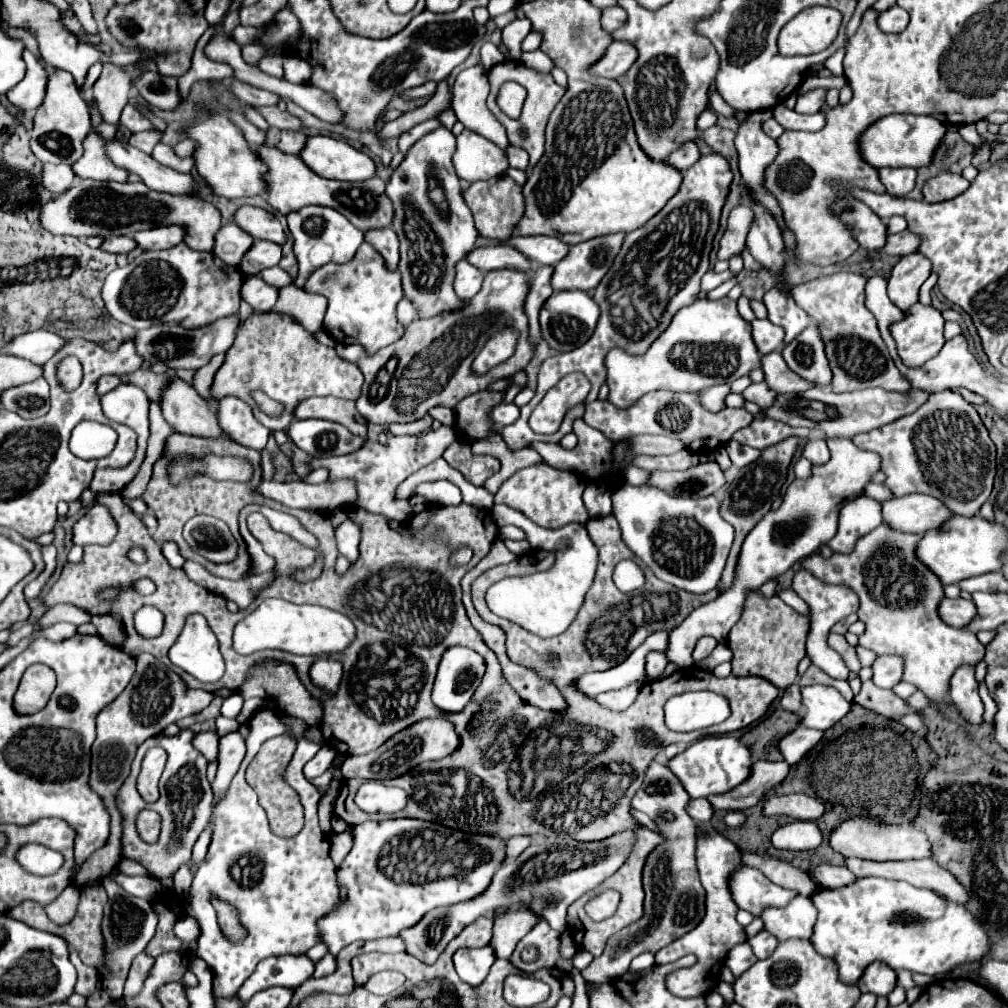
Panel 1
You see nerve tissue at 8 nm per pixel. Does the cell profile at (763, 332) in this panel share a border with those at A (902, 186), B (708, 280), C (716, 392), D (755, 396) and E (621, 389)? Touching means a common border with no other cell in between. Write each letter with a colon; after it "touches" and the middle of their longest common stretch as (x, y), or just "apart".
A: apart
B: apart
C: apart
D: apart
E: touches (754, 340)

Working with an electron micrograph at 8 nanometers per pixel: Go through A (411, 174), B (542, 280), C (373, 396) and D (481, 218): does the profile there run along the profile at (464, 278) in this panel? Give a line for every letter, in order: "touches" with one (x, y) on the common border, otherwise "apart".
A: touches (454, 280)
B: apart
C: touches (479, 289)
D: apart

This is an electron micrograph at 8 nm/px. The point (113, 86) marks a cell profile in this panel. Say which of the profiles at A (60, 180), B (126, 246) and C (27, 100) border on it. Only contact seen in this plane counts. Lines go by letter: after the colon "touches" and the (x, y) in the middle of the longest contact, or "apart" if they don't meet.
A: apart
B: apart
C: apart

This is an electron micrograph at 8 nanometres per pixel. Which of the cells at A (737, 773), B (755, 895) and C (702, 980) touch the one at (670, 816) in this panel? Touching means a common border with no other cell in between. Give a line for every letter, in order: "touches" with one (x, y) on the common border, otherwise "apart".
A: touches (679, 780)
B: apart
C: touches (705, 900)

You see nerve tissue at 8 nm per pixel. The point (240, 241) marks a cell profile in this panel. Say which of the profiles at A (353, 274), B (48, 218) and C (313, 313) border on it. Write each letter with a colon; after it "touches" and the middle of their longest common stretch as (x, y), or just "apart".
A: apart
B: touches (214, 237)
C: apart

